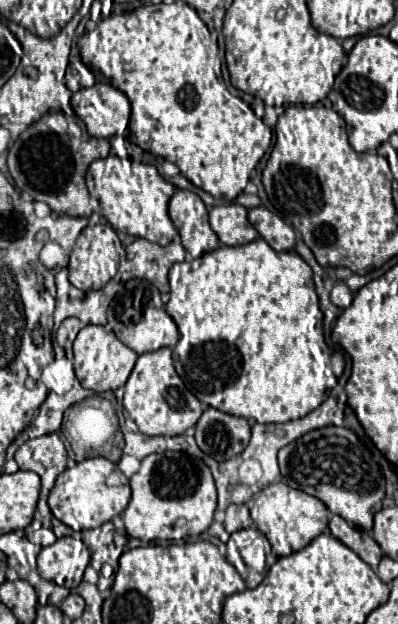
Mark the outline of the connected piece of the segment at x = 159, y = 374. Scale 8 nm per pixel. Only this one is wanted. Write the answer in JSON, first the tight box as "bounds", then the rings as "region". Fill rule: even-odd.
{"bounds":[123,348,205,436],"region":[[[171,348],[141,354],[125,384],[123,407],[137,428],[147,436],[179,436],[193,428],[201,418],[205,406],[187,392],[183,380],[177,376],[171,360]]]}

